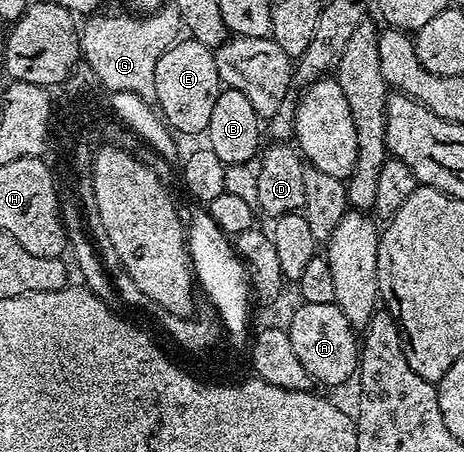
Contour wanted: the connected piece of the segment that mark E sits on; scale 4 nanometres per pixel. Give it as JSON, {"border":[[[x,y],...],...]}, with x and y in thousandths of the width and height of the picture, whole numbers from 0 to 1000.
{"border":[[[409,80],[362,102],[369,104],[353,119],[349,113],[334,133],[334,226],[341,250],[371,290],[435,299],[450,274],[450,257],[459,257],[459,230],[468,230],[476,197],[463,113]]]}

